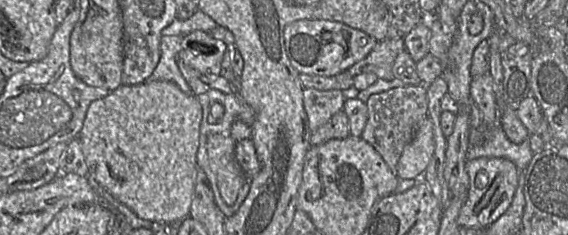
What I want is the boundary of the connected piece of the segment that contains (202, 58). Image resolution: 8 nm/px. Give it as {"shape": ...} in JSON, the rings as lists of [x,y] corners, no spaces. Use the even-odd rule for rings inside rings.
{"shape":[[[196,30],[183,36],[178,57],[201,74],[222,76],[222,58],[227,45],[205,31]]]}

